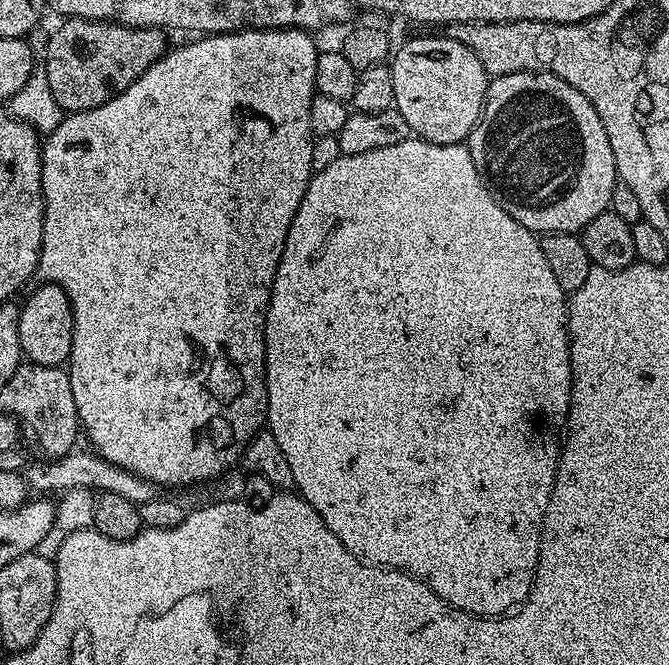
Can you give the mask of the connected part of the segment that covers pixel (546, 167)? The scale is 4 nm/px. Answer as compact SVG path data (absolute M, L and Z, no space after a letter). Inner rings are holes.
M515 72L495 77L489 83L488 97L484 99L484 108L480 111L480 121L477 122L471 136L468 137L466 147L474 158L474 166L479 170L481 180L491 188L492 195L496 197L502 210L506 210L506 214L510 218L514 218L523 228L529 228L531 232L537 234L550 232L580 234L583 233L587 224L594 222L594 218L598 218L598 214L609 211L618 177L614 162L614 150L610 150L610 138L606 138L602 118L598 118L598 110L594 110L594 106L590 106L586 94L582 94L577 88L570 86L552 72Z

